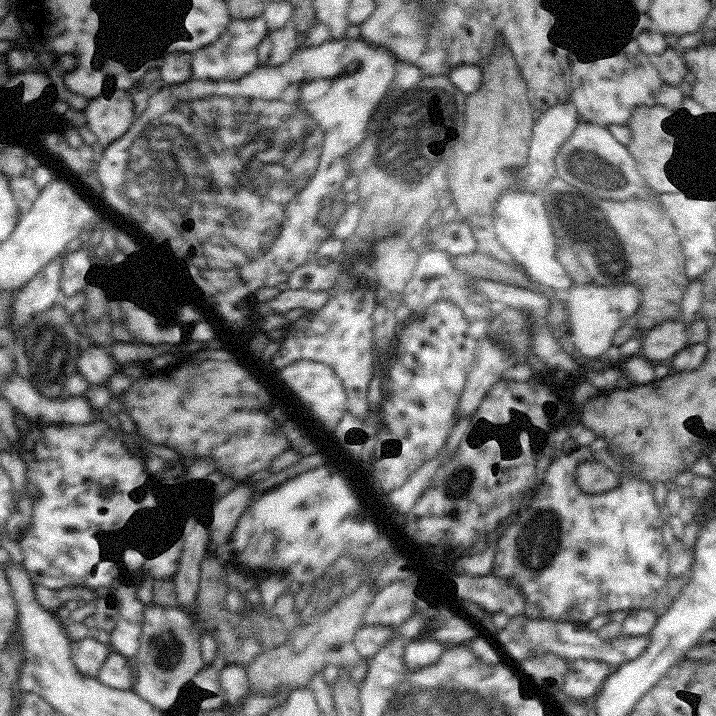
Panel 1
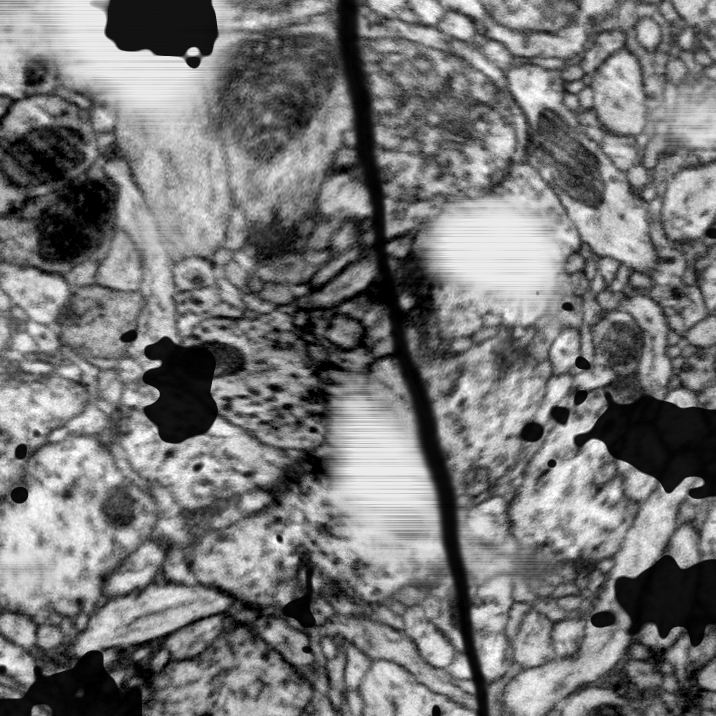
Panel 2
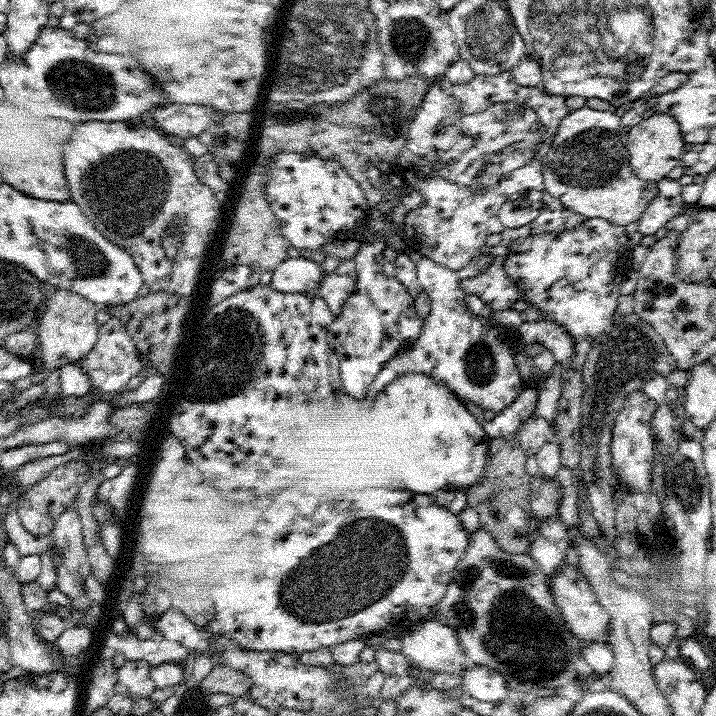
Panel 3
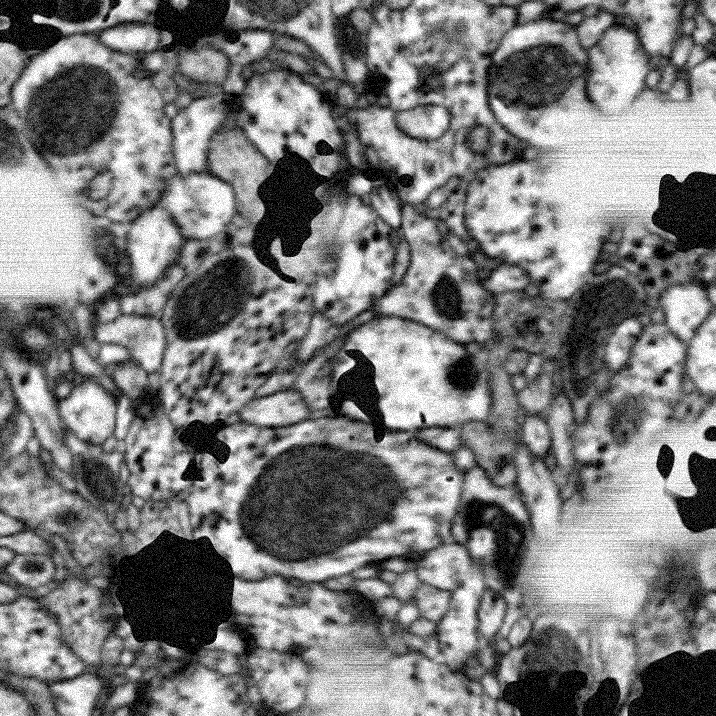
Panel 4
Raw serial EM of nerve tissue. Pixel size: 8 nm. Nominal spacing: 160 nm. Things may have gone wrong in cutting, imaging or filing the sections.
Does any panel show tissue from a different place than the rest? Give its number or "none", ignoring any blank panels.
none

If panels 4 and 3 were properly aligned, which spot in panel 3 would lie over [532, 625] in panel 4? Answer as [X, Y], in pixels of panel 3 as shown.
[566, 690]

